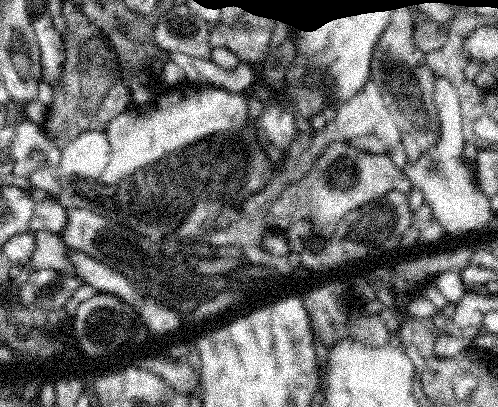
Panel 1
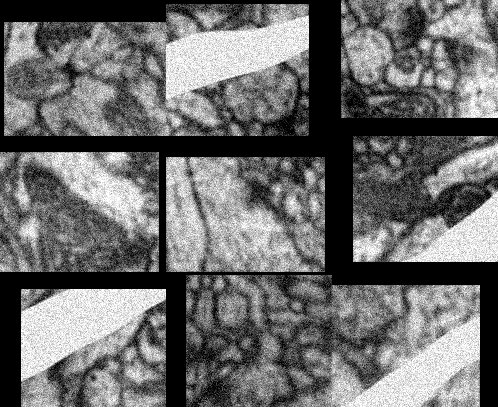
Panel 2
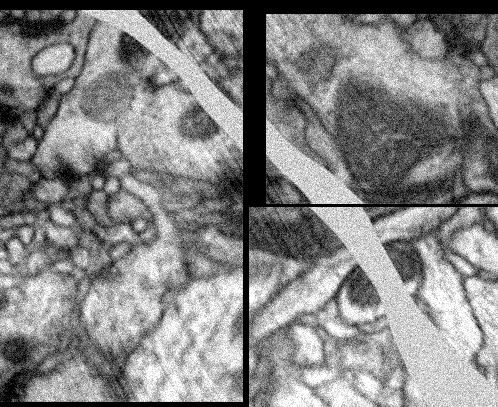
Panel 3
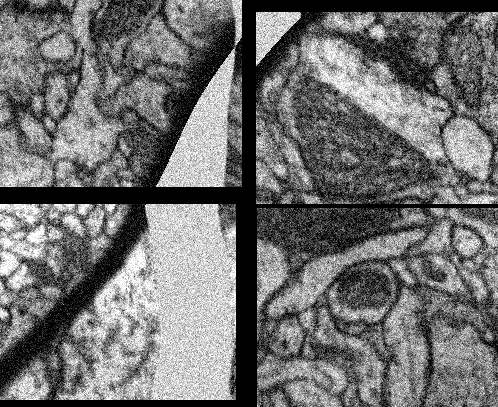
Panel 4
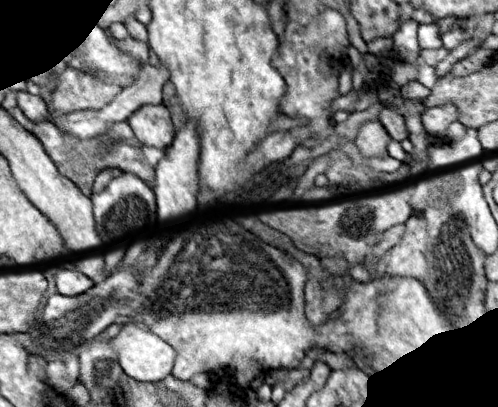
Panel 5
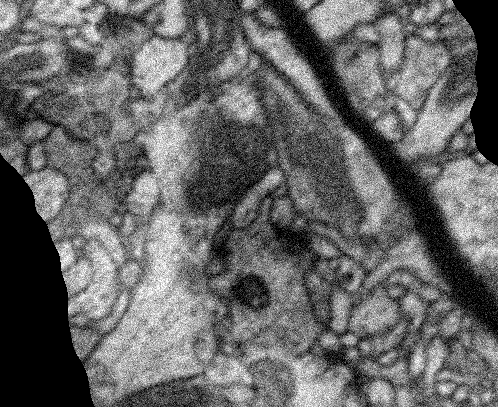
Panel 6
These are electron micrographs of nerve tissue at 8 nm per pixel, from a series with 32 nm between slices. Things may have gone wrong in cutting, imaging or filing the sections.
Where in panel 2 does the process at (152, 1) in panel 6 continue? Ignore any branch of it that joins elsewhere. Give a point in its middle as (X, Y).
(425, 45)

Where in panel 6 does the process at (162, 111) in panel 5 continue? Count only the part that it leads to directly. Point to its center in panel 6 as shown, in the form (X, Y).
(391, 127)

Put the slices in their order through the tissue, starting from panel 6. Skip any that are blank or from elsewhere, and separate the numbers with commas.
6, 3, 2, 5, 4, 1

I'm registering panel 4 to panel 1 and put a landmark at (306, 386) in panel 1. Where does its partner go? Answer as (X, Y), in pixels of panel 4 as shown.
(73, 351)

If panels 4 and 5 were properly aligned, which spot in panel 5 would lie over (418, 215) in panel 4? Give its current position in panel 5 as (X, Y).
(127, 265)

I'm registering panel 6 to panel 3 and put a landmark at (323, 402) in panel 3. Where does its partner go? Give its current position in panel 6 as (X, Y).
(428, 96)

